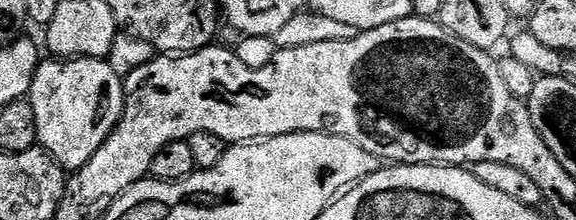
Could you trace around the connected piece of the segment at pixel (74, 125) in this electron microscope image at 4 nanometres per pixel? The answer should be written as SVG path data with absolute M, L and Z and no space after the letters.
M52 57L47 61L41 62L39 69L36 71L30 92L30 102L34 109L37 144L43 147L44 150L49 151L49 153L60 162L60 166L64 168L65 172L75 173L82 169L82 165L86 165L86 161L90 161L90 157L94 157L94 153L98 153L98 149L102 149L106 137L110 137L112 130L120 124L120 118L124 112L124 80L120 78L118 73L114 73L114 69L103 59L69 59L67 61L61 61Z

